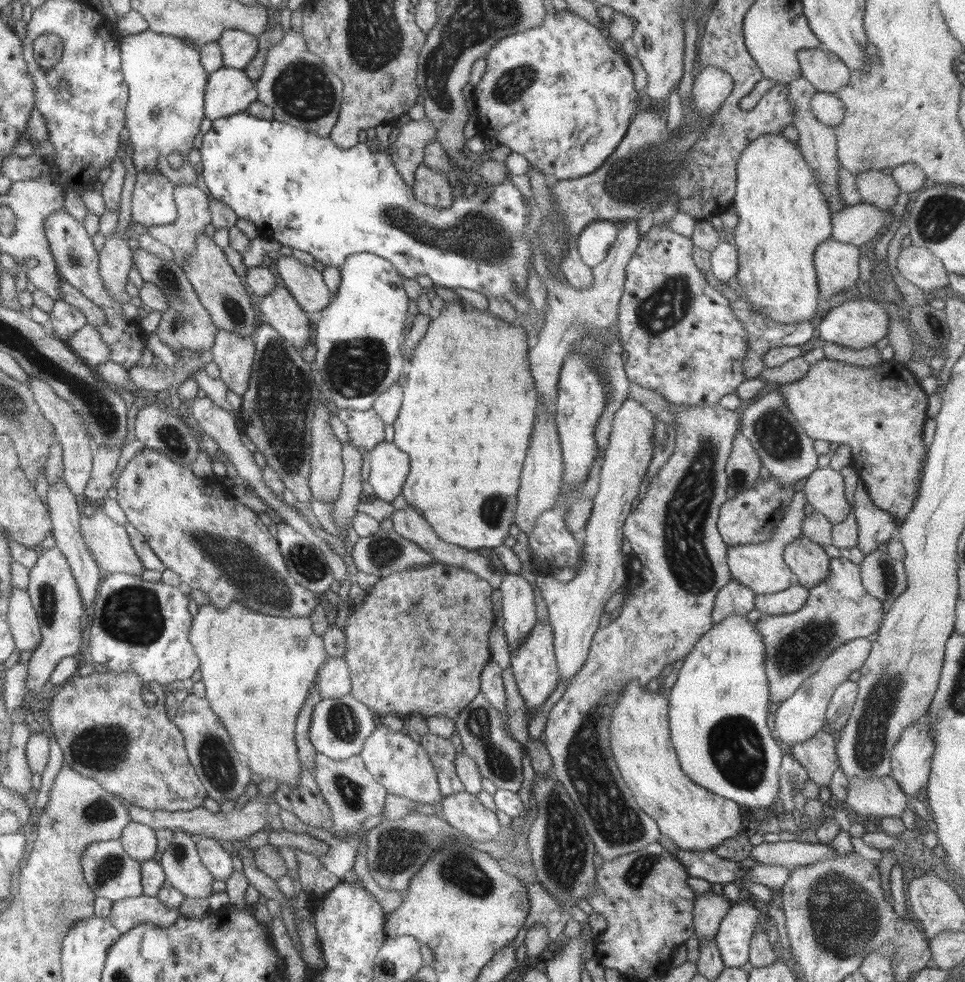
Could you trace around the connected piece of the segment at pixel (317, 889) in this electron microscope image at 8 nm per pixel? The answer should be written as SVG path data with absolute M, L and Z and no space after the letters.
M295 849L295 856L299 864L299 881L297 884L301 890L310 895L322 897L340 883L340 879L328 871L320 859L314 855Z

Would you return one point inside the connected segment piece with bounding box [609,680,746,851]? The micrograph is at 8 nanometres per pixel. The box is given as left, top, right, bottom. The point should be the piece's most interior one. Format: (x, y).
(695, 819)

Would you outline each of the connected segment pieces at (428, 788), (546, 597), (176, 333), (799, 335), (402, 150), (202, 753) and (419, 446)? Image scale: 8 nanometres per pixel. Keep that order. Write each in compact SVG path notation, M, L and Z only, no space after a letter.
M379 724L363 744L359 754L376 782L386 788L387 794L402 796L419 804L440 807L443 800L433 764L418 739L406 731L392 732Z
M627 398L622 407L616 411L612 419L611 433L606 450L602 453L599 490L593 499L592 512L587 520L586 538L581 550L581 565L575 571L575 577L570 582L560 582L551 574L538 573L534 586L540 588L541 597L547 604L549 623L554 637L554 658L558 666L558 684L574 680L582 670L590 651L590 645L598 629L603 608L611 596L628 582L628 560L622 555L623 526L632 510L632 502L638 498L638 488L652 460L654 423L653 412L644 408L637 400Z
M142 249L136 250L132 257L142 280L155 284L168 301L168 310L162 313L162 319L154 332L158 335L158 341L169 346L174 352L180 349L195 351L210 349L217 333L216 326L212 323L209 313L202 307L198 295L182 267L173 260L153 256Z
M742 298L730 302L730 310L732 310L734 318L736 318L738 322L744 324L747 332L747 353L742 360L743 375L746 379L758 377L765 369L763 356L770 349L782 346L801 346L802 344L806 344L806 342L814 336L812 333L814 332L814 329L809 322L798 322L798 324L778 324L778 322L772 322L772 320L768 320L766 316L762 316L760 312L752 310L752 306L748 304L748 301L745 301Z
M426 116L417 121L410 119L409 123L407 125L402 125L399 130L400 133L396 138L396 141L391 145L391 149L387 151L393 160L394 168L396 168L399 176L404 180L406 185L409 185L412 188L415 171L418 169L419 164L423 163L426 145L435 140L436 129L432 119Z
M189 695L179 704L178 713L173 722L184 735L187 757L201 780L207 797L222 804L226 801L236 802L240 796L247 795L246 787L251 784L250 776L253 772L242 756L236 752L231 743L230 734L212 711L206 698Z
M466 299L460 302L445 303L444 308L438 314L433 314L426 336L418 342L408 360L412 372L404 372L406 382L404 382L404 386L401 385L403 388L401 409L397 419L392 423L394 427L393 444L410 459L409 476L402 486L401 493L409 506L416 509L430 525L430 528L434 530L435 539L445 540L450 544L457 544L471 551L490 552L493 548L504 545L504 539L509 536L510 525L515 520L521 472L537 419L538 394L529 367L529 347L533 338L529 331L522 326L507 323L491 311L477 310Z

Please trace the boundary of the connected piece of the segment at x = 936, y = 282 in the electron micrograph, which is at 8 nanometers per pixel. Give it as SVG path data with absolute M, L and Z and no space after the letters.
M925 247L901 248L897 258L899 273L921 291L949 287L949 272L943 262Z

